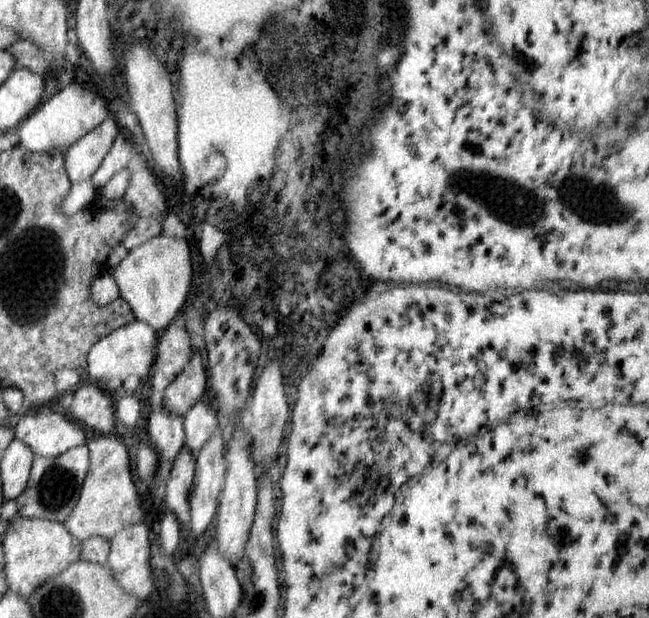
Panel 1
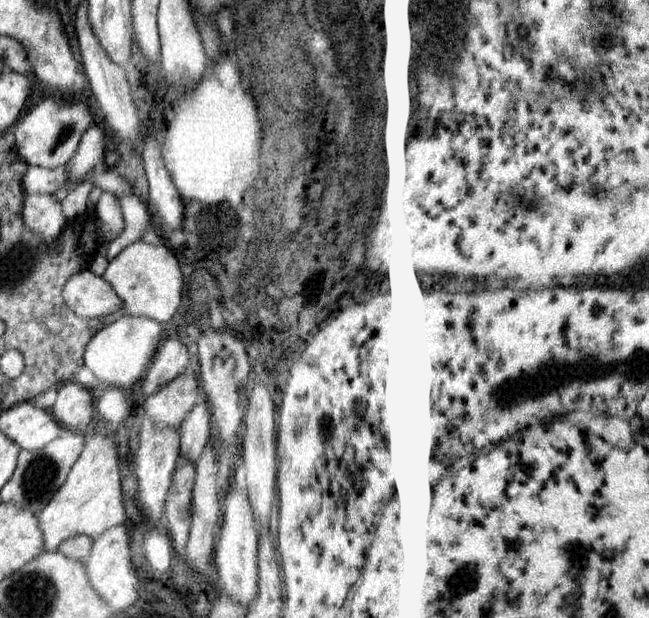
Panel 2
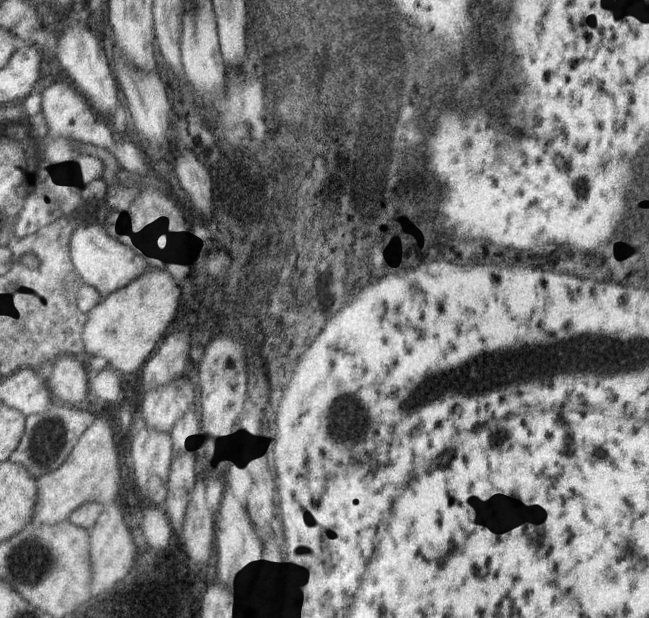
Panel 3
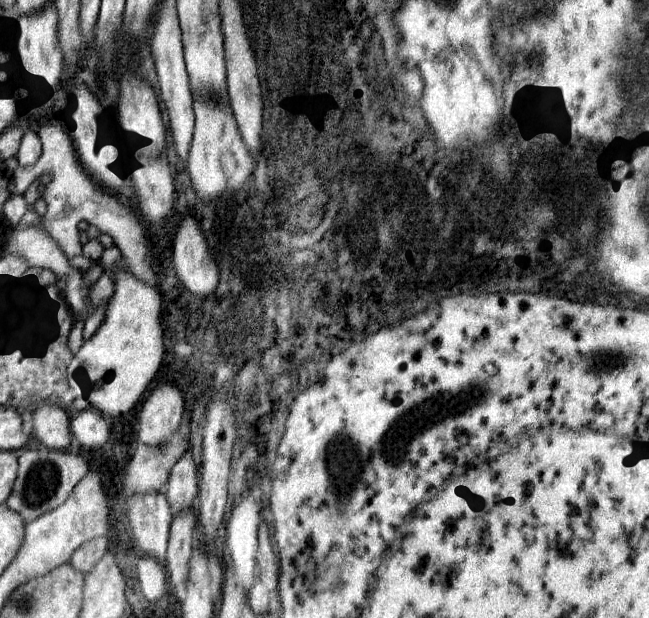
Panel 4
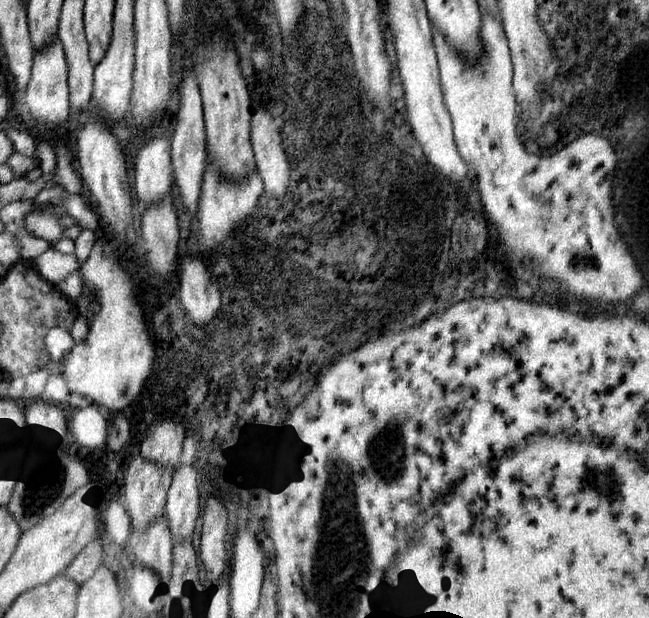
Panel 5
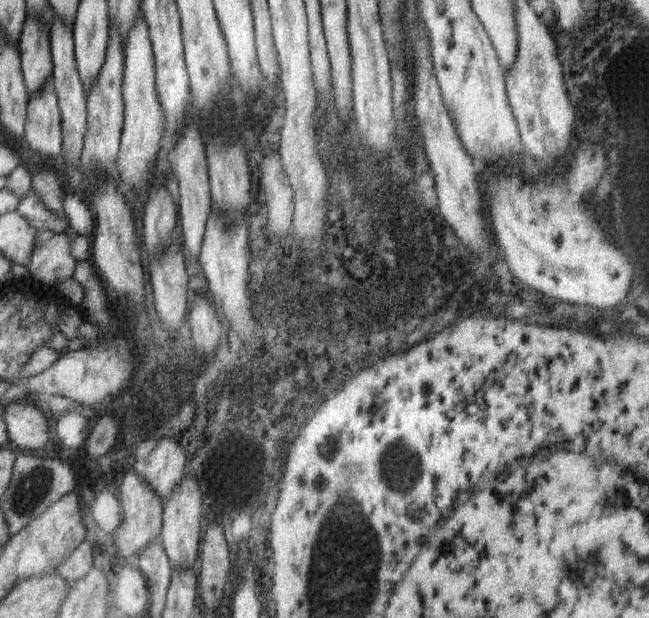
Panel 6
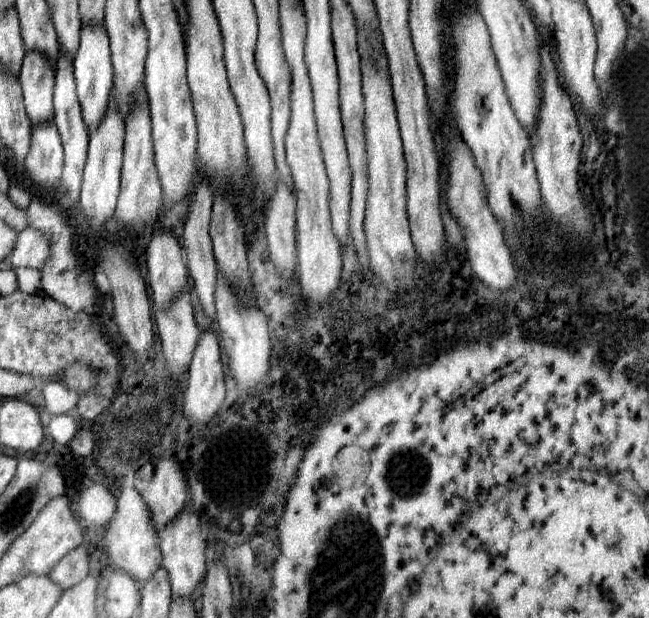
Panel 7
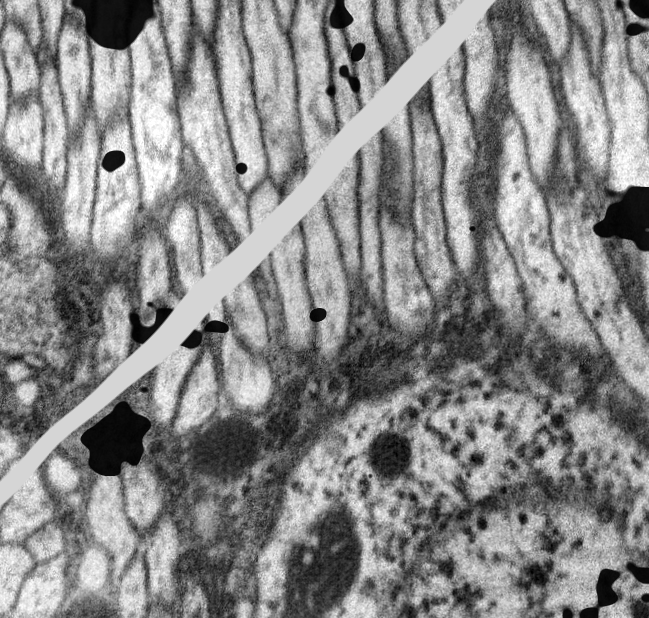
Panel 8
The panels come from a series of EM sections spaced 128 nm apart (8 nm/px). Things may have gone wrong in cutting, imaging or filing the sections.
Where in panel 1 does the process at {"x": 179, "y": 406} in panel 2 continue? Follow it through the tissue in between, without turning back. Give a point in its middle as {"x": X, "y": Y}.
{"x": 191, "y": 385}

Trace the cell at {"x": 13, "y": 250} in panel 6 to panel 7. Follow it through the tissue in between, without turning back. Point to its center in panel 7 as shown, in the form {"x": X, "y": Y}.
{"x": 0, "y": 240}

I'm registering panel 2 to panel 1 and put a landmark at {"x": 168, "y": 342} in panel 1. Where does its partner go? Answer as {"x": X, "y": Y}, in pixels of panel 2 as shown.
{"x": 163, "y": 336}

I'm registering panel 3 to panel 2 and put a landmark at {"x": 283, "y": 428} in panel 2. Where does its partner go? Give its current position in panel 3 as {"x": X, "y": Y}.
{"x": 288, "y": 410}

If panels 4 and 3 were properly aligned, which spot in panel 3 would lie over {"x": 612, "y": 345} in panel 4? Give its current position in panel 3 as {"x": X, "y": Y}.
{"x": 615, "y": 335}

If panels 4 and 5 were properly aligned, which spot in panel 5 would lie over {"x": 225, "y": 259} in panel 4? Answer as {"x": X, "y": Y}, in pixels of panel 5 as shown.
{"x": 226, "y": 262}

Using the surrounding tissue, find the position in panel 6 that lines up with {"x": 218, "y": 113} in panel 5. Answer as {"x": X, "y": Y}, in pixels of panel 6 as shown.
{"x": 210, "y": 106}

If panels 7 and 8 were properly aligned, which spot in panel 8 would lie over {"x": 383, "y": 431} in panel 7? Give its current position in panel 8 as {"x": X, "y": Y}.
{"x": 364, "y": 413}

